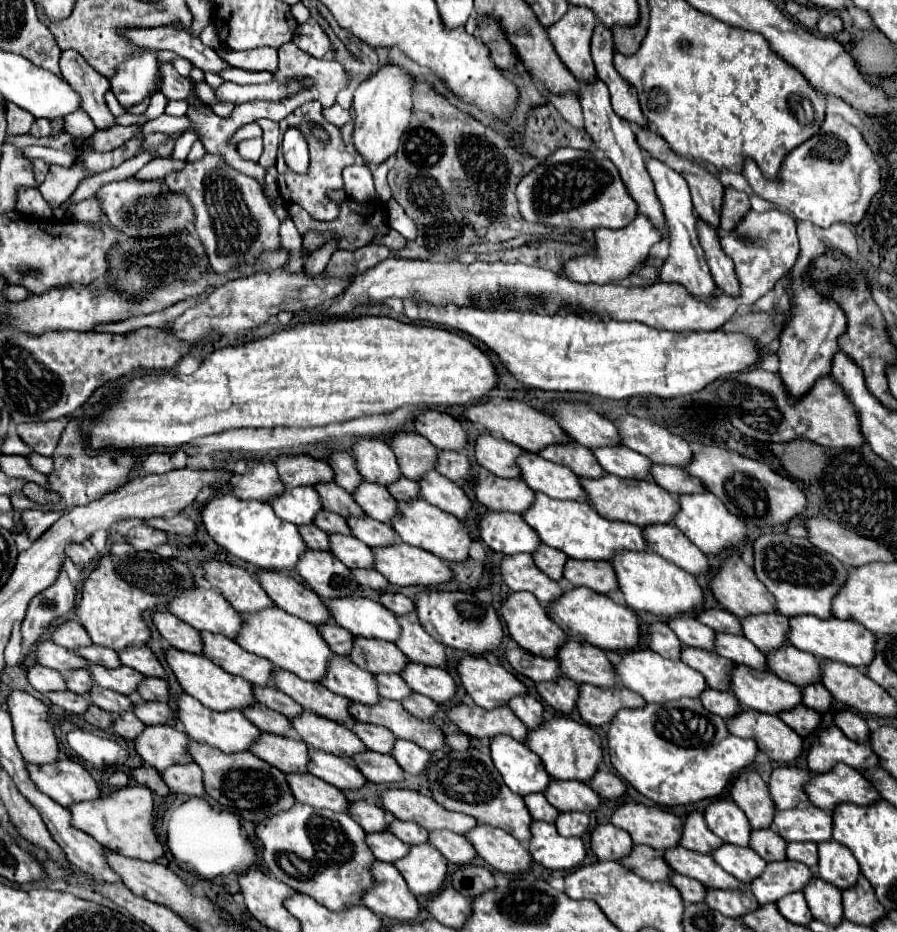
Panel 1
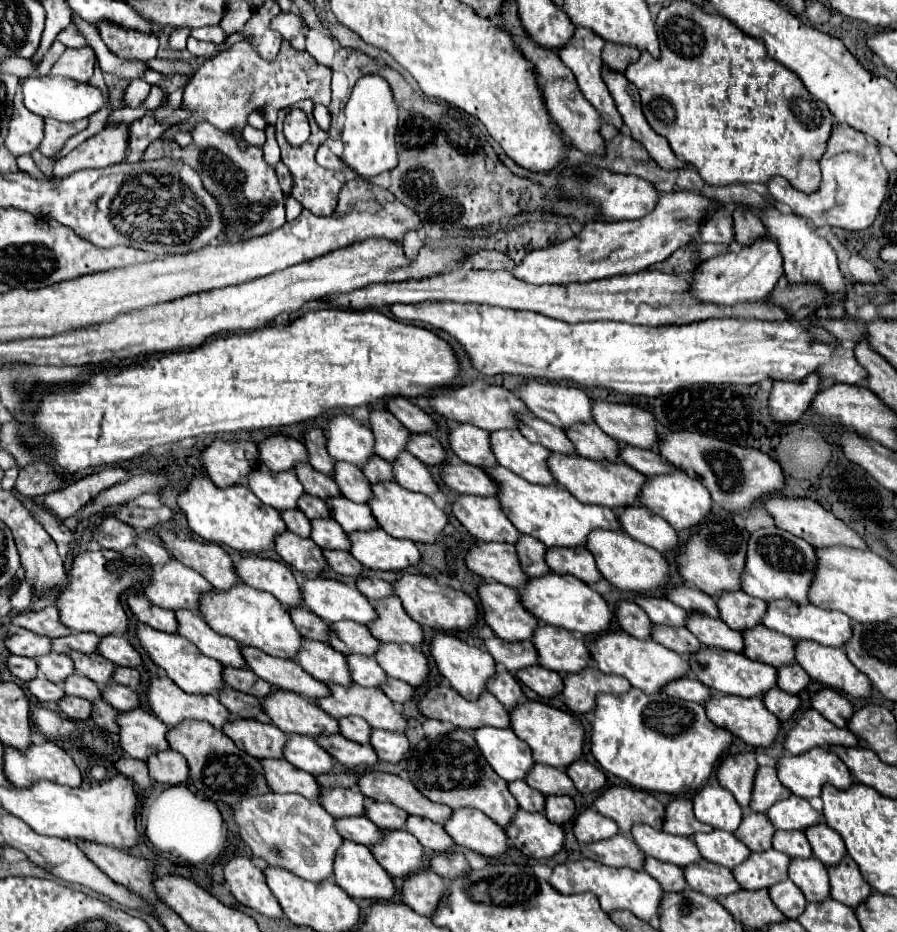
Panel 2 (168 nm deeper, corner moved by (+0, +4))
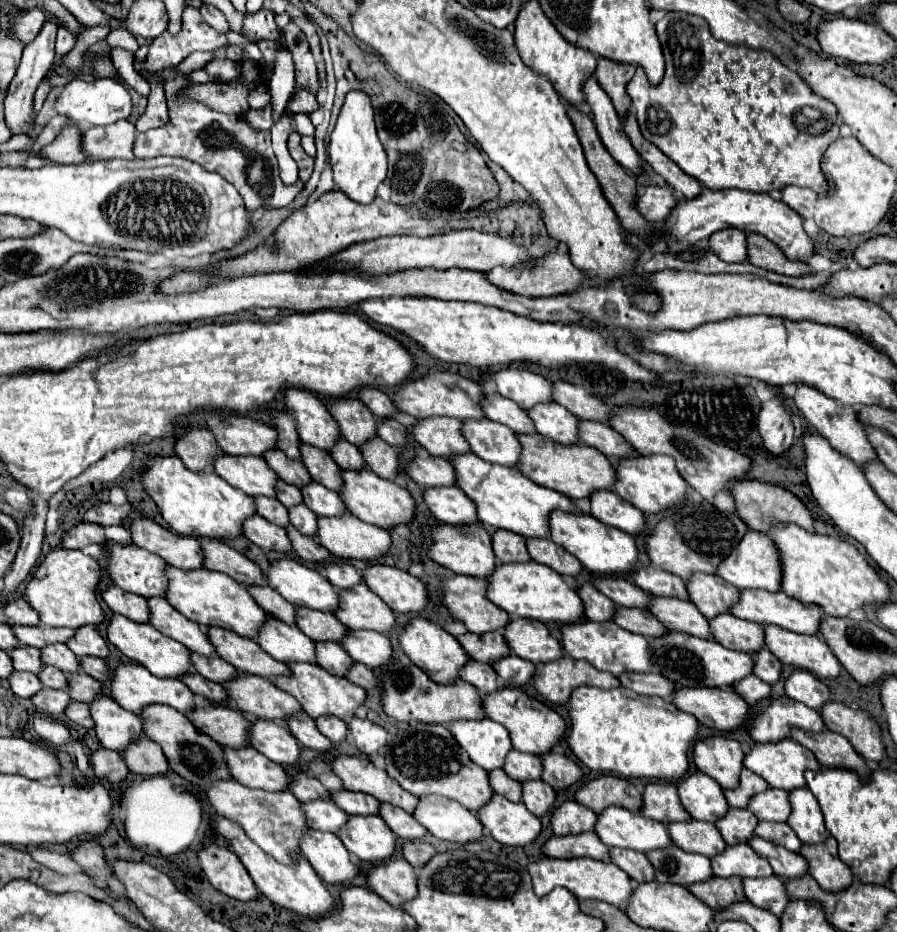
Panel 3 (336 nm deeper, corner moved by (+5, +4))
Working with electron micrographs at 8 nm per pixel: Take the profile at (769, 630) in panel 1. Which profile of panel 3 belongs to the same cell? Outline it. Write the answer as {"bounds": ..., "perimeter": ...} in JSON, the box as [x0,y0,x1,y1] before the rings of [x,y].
{"bounds":[686,572,738,618],"perimeter":[[[696,572],[690,576],[690,580],[686,580],[686,592],[690,602],[706,618],[728,612],[728,608],[736,602],[738,596],[738,590],[732,588],[732,584],[720,580],[720,576],[702,574],[702,572]]]}

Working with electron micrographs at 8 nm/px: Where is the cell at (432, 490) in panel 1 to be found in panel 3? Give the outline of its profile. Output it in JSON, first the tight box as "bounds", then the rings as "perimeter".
{"bounds":[358,438,398,480],"perimeter":[[[370,438],[362,446],[358,446],[366,466],[382,478],[394,480],[398,474],[398,450],[386,444],[382,438]]]}

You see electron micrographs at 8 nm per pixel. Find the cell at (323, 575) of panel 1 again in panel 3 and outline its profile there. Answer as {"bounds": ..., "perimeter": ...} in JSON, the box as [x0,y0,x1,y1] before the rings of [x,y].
{"bounds":[242,514,292,554],"perimeter":[[[258,514],[244,520],[242,536],[246,536],[250,542],[254,542],[256,546],[260,546],[264,550],[274,550],[274,552],[282,552],[282,554],[292,552],[292,546],[288,544],[288,536],[286,536],[284,528],[264,520]]]}

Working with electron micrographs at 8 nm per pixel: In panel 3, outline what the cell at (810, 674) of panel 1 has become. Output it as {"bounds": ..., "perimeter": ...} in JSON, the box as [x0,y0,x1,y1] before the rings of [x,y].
{"bounds":[708,614,764,654],"perimeter":[[[720,614],[708,620],[710,634],[724,648],[754,654],[764,646],[762,626],[756,622],[740,620],[732,614]]]}

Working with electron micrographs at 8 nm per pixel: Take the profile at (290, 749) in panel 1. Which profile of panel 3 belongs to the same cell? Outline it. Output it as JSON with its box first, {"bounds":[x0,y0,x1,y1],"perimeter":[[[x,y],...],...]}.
{"bounds":[188,704,248,748],"perimeter":[[[222,704],[210,708],[194,708],[188,720],[220,746],[244,748],[244,728],[248,726],[248,720],[244,720],[238,710]]]}

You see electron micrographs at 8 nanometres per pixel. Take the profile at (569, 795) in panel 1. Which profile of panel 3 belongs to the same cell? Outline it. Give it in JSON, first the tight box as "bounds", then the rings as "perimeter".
{"bounds":[502,750,542,782],"perimeter":[[[510,750],[506,754],[506,762],[502,768],[510,778],[524,782],[524,780],[538,780],[542,772],[540,758],[536,754],[524,754],[518,750]]]}

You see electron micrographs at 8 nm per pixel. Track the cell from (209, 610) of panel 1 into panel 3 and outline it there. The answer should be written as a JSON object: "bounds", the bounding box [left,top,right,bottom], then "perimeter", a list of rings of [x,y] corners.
{"bounds":[102,544,168,596],"perimeter":[[[102,544],[106,550],[110,580],[126,592],[138,596],[164,596],[168,580],[164,576],[164,560],[152,556],[134,544]]]}

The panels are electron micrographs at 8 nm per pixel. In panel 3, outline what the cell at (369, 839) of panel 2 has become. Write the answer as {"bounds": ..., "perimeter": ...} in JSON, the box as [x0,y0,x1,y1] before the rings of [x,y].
{"bounds":[302,800,348,832],"perimeter":[[[312,800],[302,804],[302,812],[306,818],[306,824],[310,828],[322,830],[322,832],[338,832],[344,826],[344,820],[348,814],[344,814],[340,808],[336,808],[330,800]]]}

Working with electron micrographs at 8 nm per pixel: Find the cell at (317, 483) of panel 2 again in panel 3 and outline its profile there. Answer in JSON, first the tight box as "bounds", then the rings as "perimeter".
{"bounds":[264,448,310,486],"perimeter":[[[272,448],[268,450],[264,456],[266,464],[288,484],[294,484],[294,486],[304,486],[310,482],[310,476],[308,476],[308,470],[304,468],[302,462],[298,460],[290,460],[288,456],[284,456],[284,452],[280,452],[278,448]]]}

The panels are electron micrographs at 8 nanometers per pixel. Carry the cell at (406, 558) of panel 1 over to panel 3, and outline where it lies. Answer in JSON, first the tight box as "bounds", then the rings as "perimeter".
{"bounds":[316,512,390,560],"perimeter":[[[348,512],[334,518],[320,516],[316,536],[318,544],[340,558],[372,560],[390,550],[390,536],[384,528],[366,524]]]}

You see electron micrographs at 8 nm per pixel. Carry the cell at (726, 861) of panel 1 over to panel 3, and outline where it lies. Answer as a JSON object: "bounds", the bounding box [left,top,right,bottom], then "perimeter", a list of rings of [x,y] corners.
{"bounds":[666,820,726,856],"perimeter":[[[688,820],[688,822],[672,822],[666,824],[668,834],[676,846],[680,846],[684,852],[702,854],[702,856],[716,856],[726,848],[720,832],[712,822],[700,822],[700,820]]]}

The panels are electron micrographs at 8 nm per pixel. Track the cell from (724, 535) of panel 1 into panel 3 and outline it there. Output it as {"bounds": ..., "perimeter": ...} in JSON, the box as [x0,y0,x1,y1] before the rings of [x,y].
{"bounds":[614,454,686,514],"perimeter":[[[648,454],[648,456],[618,458],[614,470],[616,470],[614,492],[626,502],[630,502],[634,508],[642,510],[644,514],[656,514],[660,510],[666,510],[670,504],[674,504],[686,494],[686,482],[684,478],[680,478],[674,460],[668,456]]]}

